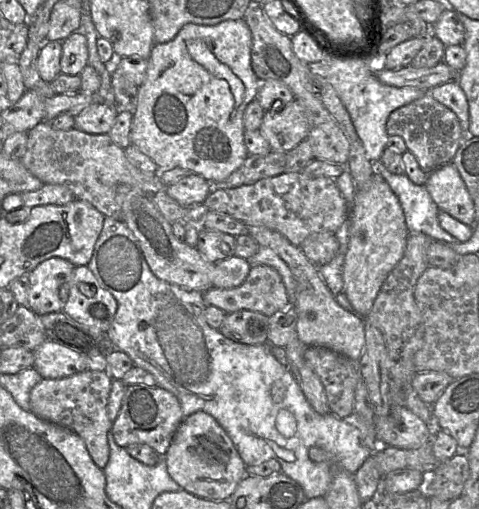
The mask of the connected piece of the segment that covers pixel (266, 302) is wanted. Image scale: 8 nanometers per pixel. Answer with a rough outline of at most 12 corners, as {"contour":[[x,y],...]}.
{"contour":[[252,265],[231,289],[211,287],[206,305],[267,317],[291,305],[279,273]]}

